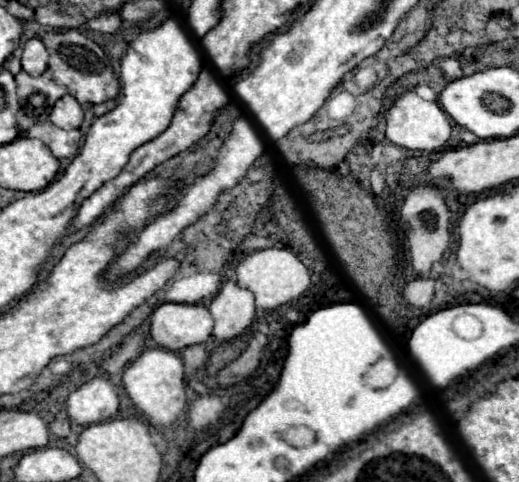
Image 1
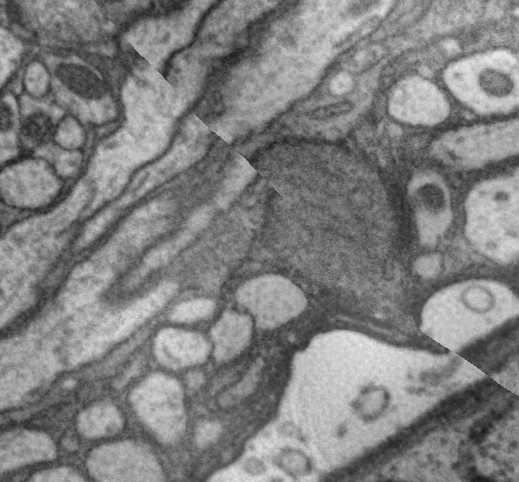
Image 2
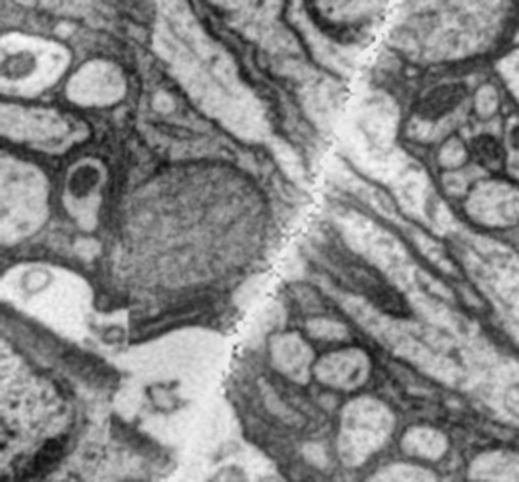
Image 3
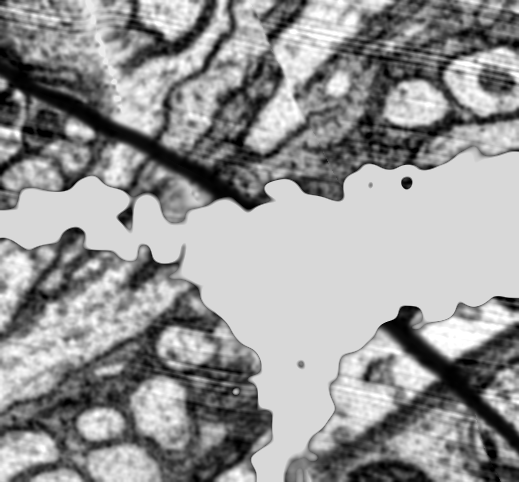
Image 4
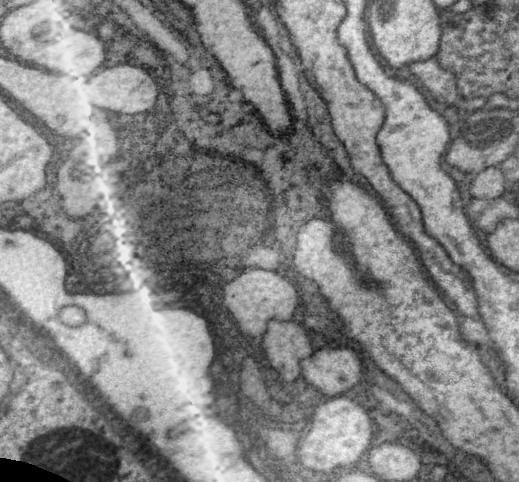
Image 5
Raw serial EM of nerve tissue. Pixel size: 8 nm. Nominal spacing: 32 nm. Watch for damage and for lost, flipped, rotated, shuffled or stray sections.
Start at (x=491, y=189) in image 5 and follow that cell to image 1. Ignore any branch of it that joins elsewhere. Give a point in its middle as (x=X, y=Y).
(x=66, y=114)

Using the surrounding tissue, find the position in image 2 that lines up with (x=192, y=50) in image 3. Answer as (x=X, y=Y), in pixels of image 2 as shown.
(x=313, y=30)

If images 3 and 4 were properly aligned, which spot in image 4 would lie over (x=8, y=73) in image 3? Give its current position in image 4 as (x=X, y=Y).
(x=506, y=87)

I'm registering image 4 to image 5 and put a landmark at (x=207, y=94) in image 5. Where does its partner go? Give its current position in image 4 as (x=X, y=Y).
(x=330, y=95)

